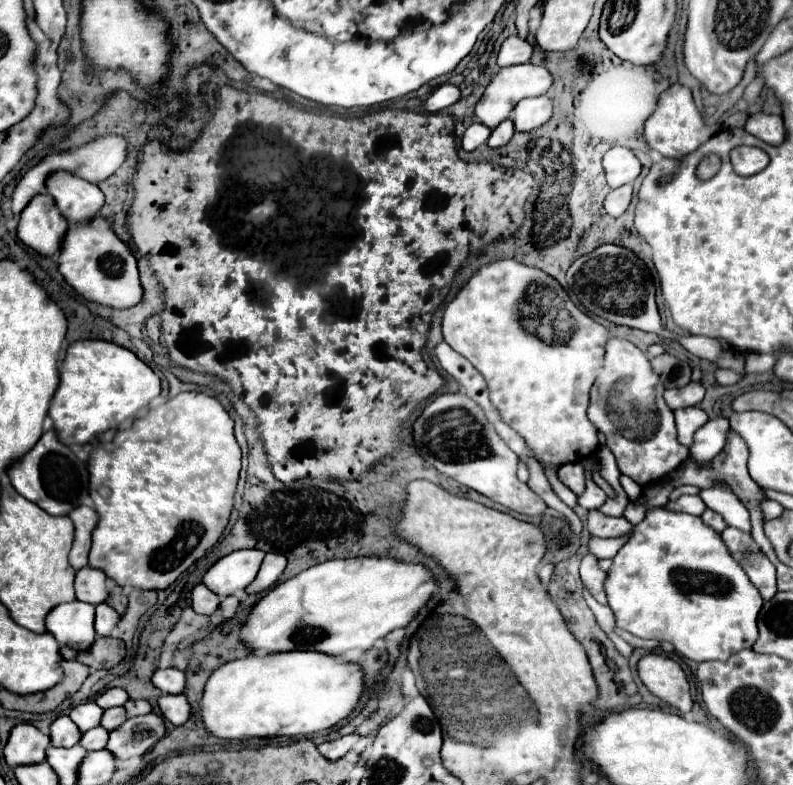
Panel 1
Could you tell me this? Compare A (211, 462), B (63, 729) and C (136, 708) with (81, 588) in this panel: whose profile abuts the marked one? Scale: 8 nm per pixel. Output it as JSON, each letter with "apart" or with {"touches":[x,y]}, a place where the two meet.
{"A":{"touches":[100,570]},"B":"apart","C":"apart"}

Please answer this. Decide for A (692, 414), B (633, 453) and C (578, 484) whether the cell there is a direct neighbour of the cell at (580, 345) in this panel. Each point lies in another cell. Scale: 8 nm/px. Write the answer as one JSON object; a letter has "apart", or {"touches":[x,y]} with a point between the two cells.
{"A":"apart","B":{"touches":[592,385]},"C":{"touches":[570,462]}}

